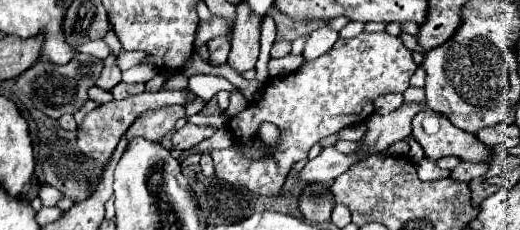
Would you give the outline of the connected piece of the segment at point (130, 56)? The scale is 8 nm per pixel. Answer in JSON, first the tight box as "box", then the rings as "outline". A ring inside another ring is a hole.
{"box":[117,51,145,71],"outline":[[[123,51],[123,53],[117,57],[117,67],[119,67],[121,71],[125,71],[125,69],[129,69],[129,67],[133,67],[133,65],[139,65],[143,59],[145,59],[145,53],[141,53],[141,51]]]}

